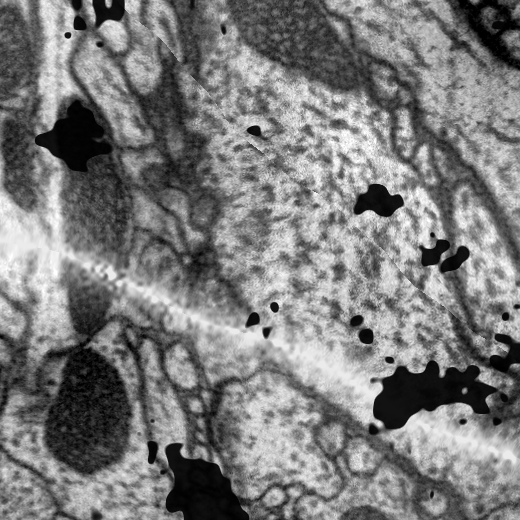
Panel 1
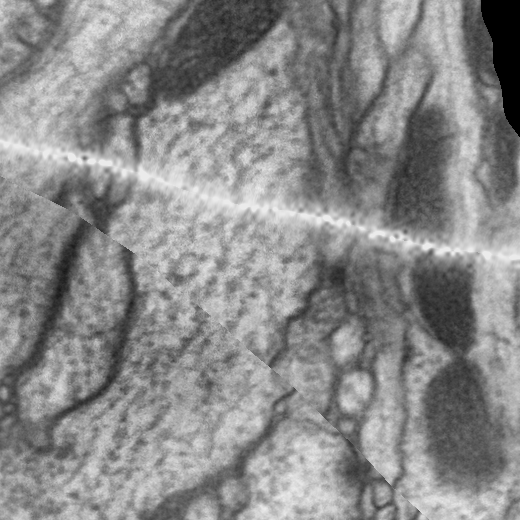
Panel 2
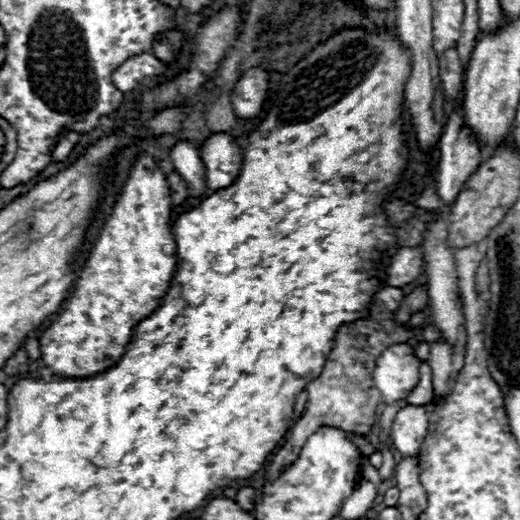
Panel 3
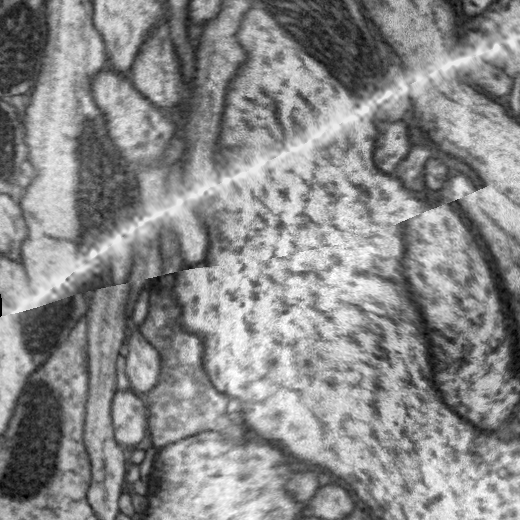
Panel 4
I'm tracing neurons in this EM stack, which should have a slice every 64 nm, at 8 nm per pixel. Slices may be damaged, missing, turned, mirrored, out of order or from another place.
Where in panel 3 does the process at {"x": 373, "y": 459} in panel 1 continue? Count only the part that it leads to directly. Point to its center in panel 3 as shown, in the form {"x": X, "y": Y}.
{"x": 221, "y": 515}

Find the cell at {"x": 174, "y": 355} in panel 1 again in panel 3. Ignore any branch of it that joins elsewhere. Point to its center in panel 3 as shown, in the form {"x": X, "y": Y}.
{"x": 409, "y": 429}

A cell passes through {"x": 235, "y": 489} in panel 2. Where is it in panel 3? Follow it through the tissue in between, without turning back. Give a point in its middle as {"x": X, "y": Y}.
{"x": 246, "y": 497}

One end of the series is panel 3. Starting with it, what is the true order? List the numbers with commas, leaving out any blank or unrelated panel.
3, 4, 2, 1

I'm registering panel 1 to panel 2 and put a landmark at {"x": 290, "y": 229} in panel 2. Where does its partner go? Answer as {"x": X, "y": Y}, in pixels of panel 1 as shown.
{"x": 257, "y": 220}

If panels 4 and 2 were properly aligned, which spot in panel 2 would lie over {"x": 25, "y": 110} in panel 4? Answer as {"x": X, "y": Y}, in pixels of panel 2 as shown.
{"x": 487, "y": 104}

